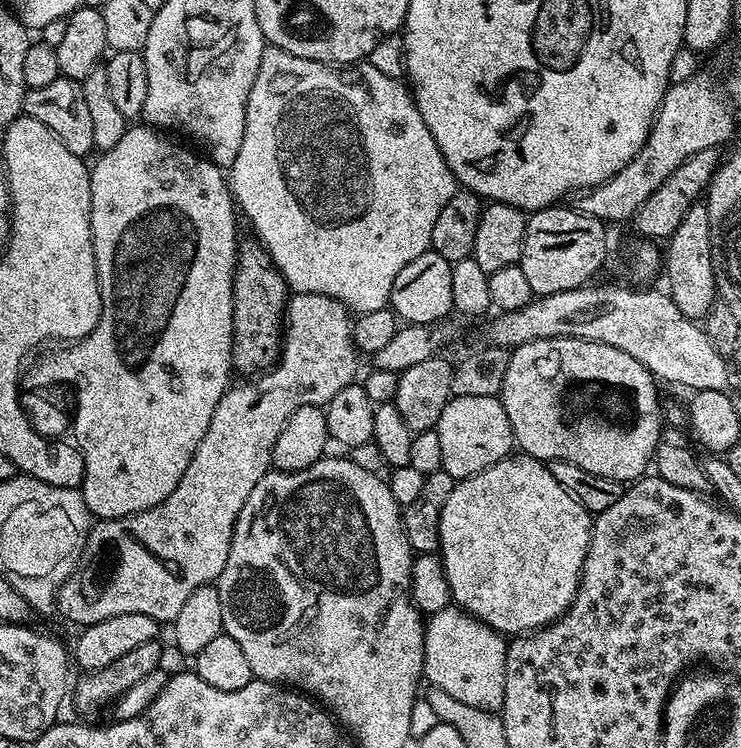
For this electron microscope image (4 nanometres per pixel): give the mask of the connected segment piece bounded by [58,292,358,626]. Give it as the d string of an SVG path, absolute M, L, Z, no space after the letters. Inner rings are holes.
M295 293L289 299L286 309L286 327L280 349L280 359L272 365L270 371L265 370L255 378L245 379L248 380L245 384L233 383L229 387L214 410L214 418L210 418L210 426L206 430L202 442L198 442L198 450L194 454L194 458L190 458L190 466L186 466L186 474L182 474L178 486L174 486L174 490L170 490L170 494L165 500L158 502L158 506L154 506L145 512L123 516L117 520L97 519L93 523L92 529L88 532L88 540L84 543L82 568L88 571L90 579L96 580L96 585L93 588L72 588L73 586L61 588L58 597L58 612L61 612L70 623L76 624L75 626L97 624L106 618L114 618L114 614L146 614L150 618L157 620L157 622L171 622L176 619L178 610L182 610L186 598L190 598L190 594L194 594L194 590L198 590L203 584L212 584L219 581L222 570L226 566L226 558L230 554L230 542L232 541L238 514L242 510L242 506L246 506L246 498L250 498L250 490L254 490L254 486L258 486L260 479L272 468L274 442L278 442L278 434L282 430L282 426L290 418L290 414L294 414L294 410L298 410L298 406L314 406L315 404L327 406L330 398L334 398L334 394L338 394L338 390L342 390L346 385L353 383L357 379L356 356L358 357L358 349L352 337L353 323L353 313L342 301L322 294Z

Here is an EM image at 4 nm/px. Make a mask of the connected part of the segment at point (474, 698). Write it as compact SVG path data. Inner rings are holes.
M449 606L431 613L424 626L424 675L429 685L446 690L451 697L467 706L477 707L488 713L499 713L504 707L506 690L506 654L508 645L505 637L490 626L457 608Z

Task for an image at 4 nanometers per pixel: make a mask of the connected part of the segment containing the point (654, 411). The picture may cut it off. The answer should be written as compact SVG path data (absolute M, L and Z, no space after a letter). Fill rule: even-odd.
M542 338L534 342L526 342L522 346L511 349L508 357L508 365L506 366L506 378L502 382L502 390L498 397L501 406L506 410L506 418L510 418L510 426L512 427L512 438L515 447L519 449L525 456L532 456L535 460L561 460L562 462L570 462L574 466L582 466L582 470L590 470L590 474L602 474L602 478L614 478L621 482L635 482L649 471L650 465L653 463L656 448L660 445L662 433L660 433L660 396L656 393L658 381L656 377L650 374L650 370L646 370L646 366L642 366L642 362L638 362L635 358L630 358L630 354L622 354L622 350L614 350L614 346L606 346L602 342L586 342L578 338Z

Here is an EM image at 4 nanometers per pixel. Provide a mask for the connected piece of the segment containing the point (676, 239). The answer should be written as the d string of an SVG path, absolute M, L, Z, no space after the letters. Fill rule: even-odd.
M697 202L688 207L682 222L678 222L678 230L668 237L666 247L662 252L662 268L665 273L668 271L666 291L682 314L699 321L707 316L718 300L714 262L710 254L710 214L707 203Z

